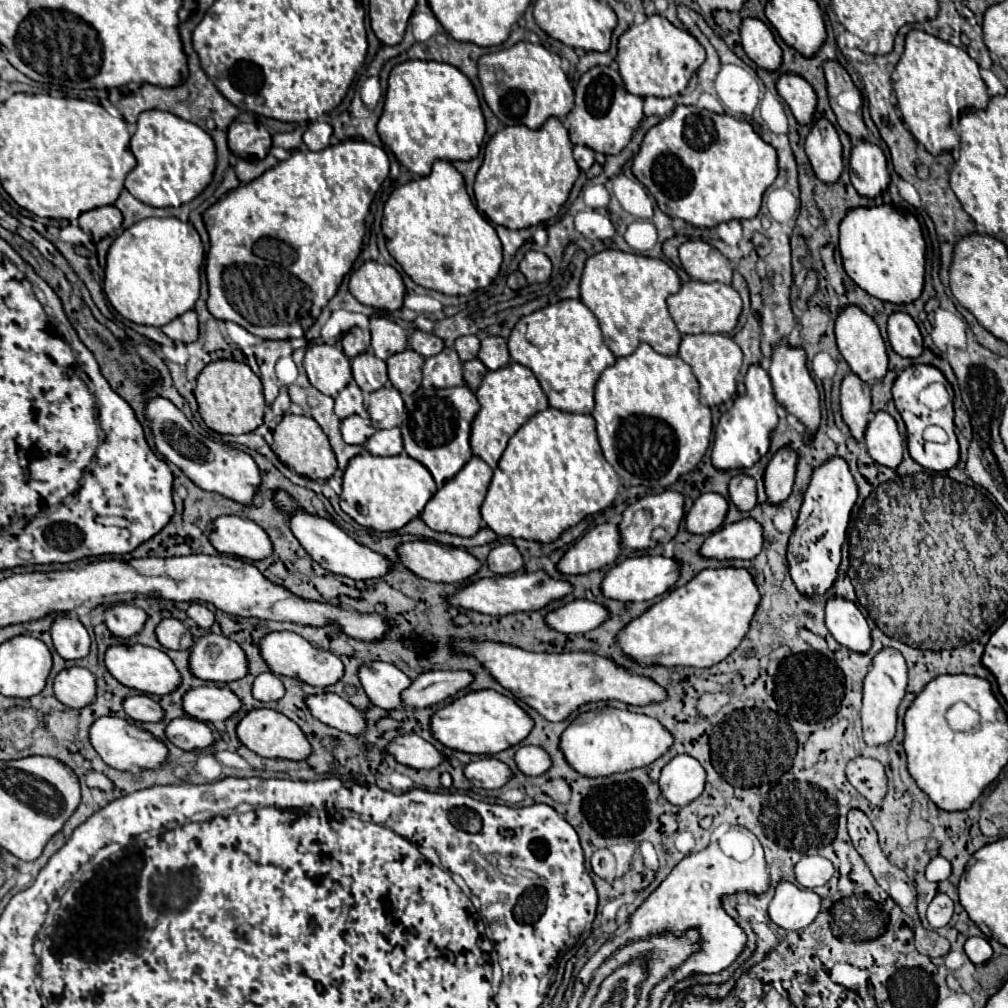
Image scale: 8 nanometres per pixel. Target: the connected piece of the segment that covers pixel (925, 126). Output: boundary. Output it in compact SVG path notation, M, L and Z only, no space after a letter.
M917 29L907 33L905 51L891 79L903 123L931 155L959 149L959 133L955 129L957 117L975 109L985 109L989 103L979 65L963 49Z

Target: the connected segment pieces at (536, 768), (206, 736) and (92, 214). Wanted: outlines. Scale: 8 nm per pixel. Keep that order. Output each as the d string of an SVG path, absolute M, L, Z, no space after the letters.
M535 745L519 747L515 753L515 763L517 763L519 771L529 777L543 775L551 767L549 755L541 747L535 747Z
M179 717L169 721L165 727L165 735L175 747L183 751L205 749L215 743L213 731L203 721L197 721L191 717Z
M113 205L97 207L93 211L85 211L78 218L79 227L85 233L89 233L95 243L99 243L99 239L103 239L103 237L115 233L117 229L121 229L121 223L123 223L121 211Z

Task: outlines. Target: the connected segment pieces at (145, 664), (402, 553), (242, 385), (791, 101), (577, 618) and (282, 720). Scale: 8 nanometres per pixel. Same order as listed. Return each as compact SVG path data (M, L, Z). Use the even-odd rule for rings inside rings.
M113 645L107 649L105 653L105 667L109 669L109 673L123 683L125 687L137 689L141 693L155 693L155 695L167 695L173 689L177 689L177 685L181 683L181 677L173 665L173 661L169 659L169 655L161 649L153 649L147 645Z
M435 541L401 543L397 547L397 555L413 575L439 583L461 583L481 567L481 563L465 549Z
M227 359L209 363L197 375L195 397L199 405L199 415L203 417L205 425L217 433L231 433L231 435L251 433L263 423L263 413L267 403L263 399L261 379L245 363L227 361Z
M781 75L777 81L777 93L785 99L799 125L809 125L813 121L817 95L805 79L799 75Z
M587 599L565 603L563 607L549 611L545 615L545 623L549 623L549 627L553 627L553 631L559 631L565 635L591 631L591 629L599 627L605 619L607 619L605 607L601 607L599 603L587 601Z
M253 709L253 711L249 711L237 723L237 737L247 749L251 749L257 755L267 757L267 759L301 761L301 759L307 759L309 753L311 753L311 745L309 745L307 737L303 735L303 731L299 729L299 725L293 723L289 717L281 715L279 711L273 711L273 709Z

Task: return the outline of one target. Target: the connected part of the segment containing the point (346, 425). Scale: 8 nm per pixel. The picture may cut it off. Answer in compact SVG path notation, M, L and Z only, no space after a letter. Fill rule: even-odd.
M351 415L341 421L341 435L343 435L343 441L349 445L365 445L373 433L375 429L371 421L365 417Z

